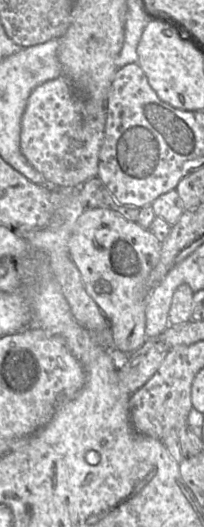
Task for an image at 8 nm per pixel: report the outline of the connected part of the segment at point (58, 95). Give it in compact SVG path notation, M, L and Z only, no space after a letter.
M61 75L37 86L31 92L21 118L20 150L29 164L53 187L80 187L98 175L99 152L104 137L106 102L81 100L69 80Z

